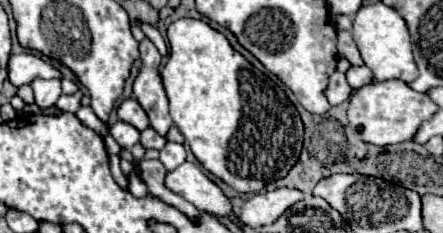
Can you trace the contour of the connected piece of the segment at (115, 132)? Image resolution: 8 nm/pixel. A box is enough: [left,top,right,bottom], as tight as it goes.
[110,121,140,149]

